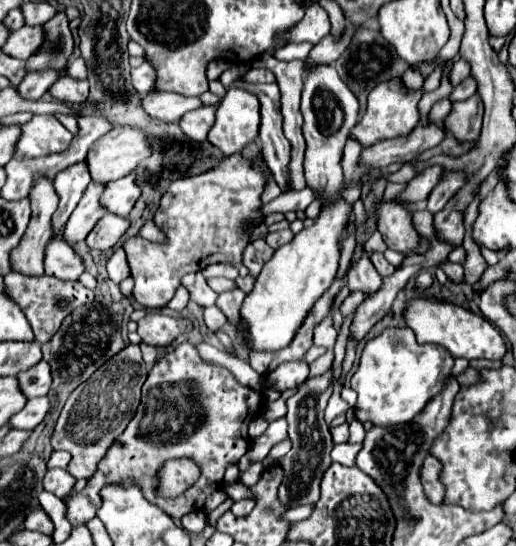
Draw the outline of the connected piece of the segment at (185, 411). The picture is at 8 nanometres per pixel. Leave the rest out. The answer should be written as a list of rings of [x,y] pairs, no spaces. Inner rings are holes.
[[[182,343],[174,347],[174,351],[166,353],[148,373],[148,379],[142,387],[140,407],[136,409],[134,419],[128,423],[120,439],[112,443],[108,455],[98,463],[98,469],[88,479],[86,489],[66,501],[66,517],[74,527],[92,519],[102,503],[102,487],[112,483],[120,483],[122,487],[138,485],[144,491],[144,497],[152,505],[164,509],[164,513],[168,513],[170,517],[180,519],[186,513],[202,511],[211,493],[209,488],[217,489],[223,481],[227,466],[237,463],[250,447],[248,425],[254,417],[250,415],[250,409],[254,409],[254,405],[264,405],[264,397],[252,387],[238,383],[228,369],[204,363],[198,357],[196,345]],[[208,445],[226,445],[226,449]],[[172,457],[194,459],[200,465],[201,474],[184,495],[166,501],[154,495],[154,483],[160,463]]]

